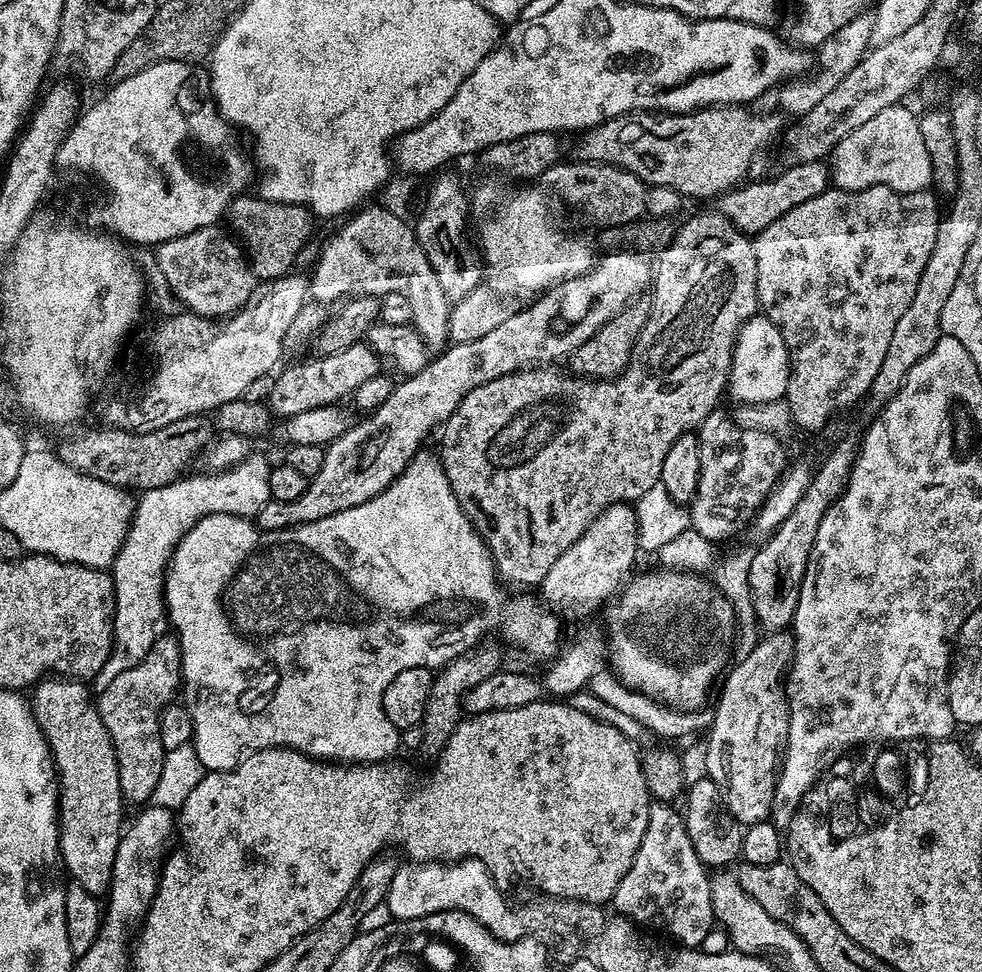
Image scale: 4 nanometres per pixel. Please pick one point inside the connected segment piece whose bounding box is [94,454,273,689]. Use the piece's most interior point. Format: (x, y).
(163, 516)

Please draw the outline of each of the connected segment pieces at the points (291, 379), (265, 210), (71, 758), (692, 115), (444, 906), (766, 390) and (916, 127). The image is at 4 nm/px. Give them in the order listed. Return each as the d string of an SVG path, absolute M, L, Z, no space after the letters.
M361 342L342 350L342 354L329 356L313 355L305 364L294 364L279 377L273 379L272 389L266 401L273 417L287 418L294 414L303 414L305 410L318 410L318 406L330 406L343 401L343 396L359 390L368 384L379 372L382 361L373 350L372 345Z
M256 194L236 196L226 213L229 229L241 242L249 267L259 281L278 279L293 269L293 260L300 248L313 237L312 214L301 204L276 203Z
M45 678L31 689L30 703L32 712L36 716L36 721L40 729L43 730L44 737L48 740L48 747L52 753L52 762L55 764L58 773L58 783L60 786L60 859L64 862L64 871L70 877L71 883L82 886L82 890L86 890L91 896L100 898L112 887L114 854L118 854L118 842L126 827L126 819L124 820L126 801L122 794L122 788L118 786L118 758L116 757L116 747L110 736L110 730L106 730L106 722L102 722L102 714L96 709L93 693L88 693L88 688L89 685L87 683L71 678Z
M713 106L698 108L694 112L675 114L653 114L636 112L626 116L616 116L602 122L597 128L589 128L579 137L575 159L593 164L613 164L625 168L630 174L643 180L649 186L669 187L679 192L681 197L693 196L696 200L719 198L725 192L745 183L752 163L782 136L779 115L759 116L744 106Z
M481 860L455 862L404 862L397 867L394 882L390 882L387 903L397 921L419 922L439 912L465 912L488 928L499 940L522 939L520 920L508 912L509 897L504 897L492 871Z
M757 314L752 316L740 327L740 333L736 336L736 345L732 351L732 365L728 375L727 395L733 396L744 406L754 404L769 404L775 400L784 400L788 394L788 379L790 378L790 358L788 357L788 347L774 322L768 320L767 315Z
M903 103L894 104L881 110L870 122L863 123L858 130L847 134L836 145L830 155L830 180L839 191L857 192L863 188L886 186L899 192L922 192L932 184L932 163L926 150L926 142L922 142L922 130L917 113L904 108Z

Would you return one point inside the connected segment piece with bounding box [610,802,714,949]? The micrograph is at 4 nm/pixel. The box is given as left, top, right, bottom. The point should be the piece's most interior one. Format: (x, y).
(666, 888)

